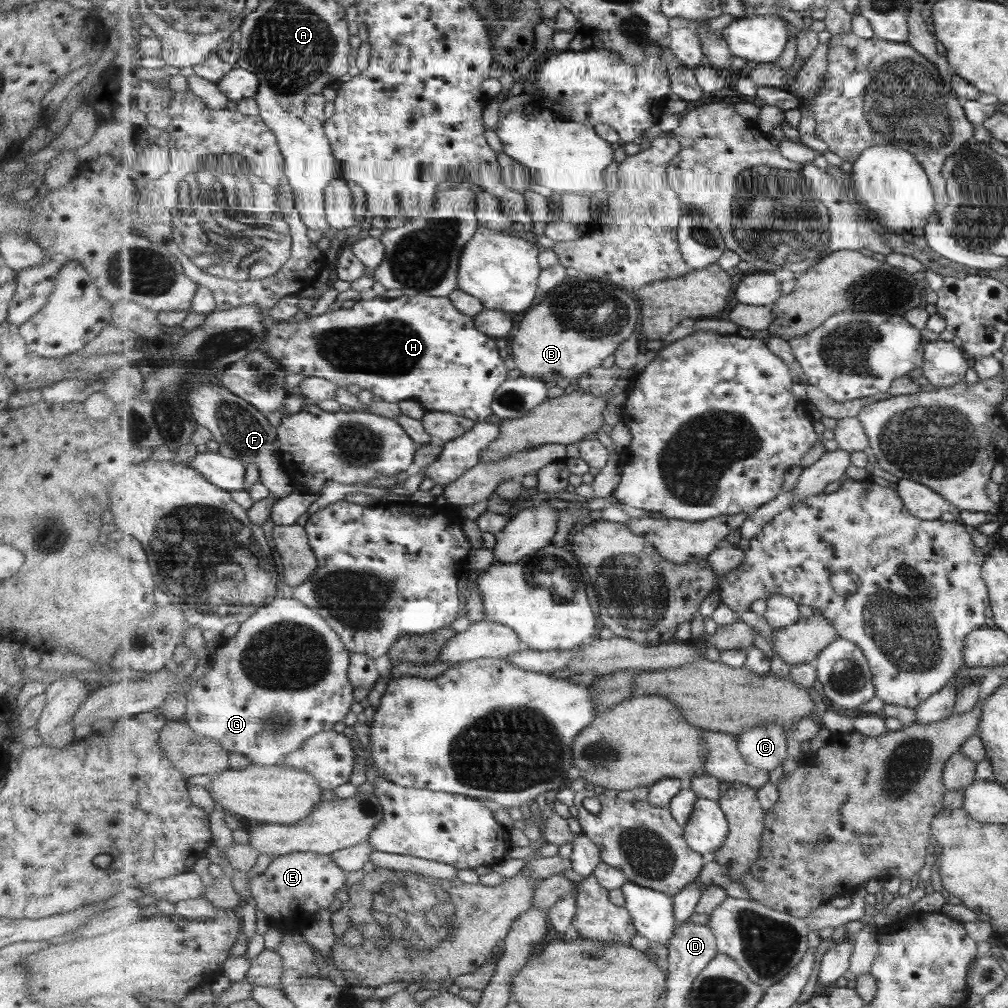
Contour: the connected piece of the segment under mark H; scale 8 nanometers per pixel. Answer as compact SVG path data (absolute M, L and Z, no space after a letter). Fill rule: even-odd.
M418 294L417 296L401 295L400 298L387 299L384 296L376 296L374 299L356 301L353 307L343 308L325 312L322 315L307 317L306 319L296 321L269 322L265 335L268 351L266 354L273 360L280 362L285 370L290 374L304 374L308 377L319 377L330 380L339 387L351 386L356 384L360 389L367 389L373 395L380 396L385 402L401 402L402 400L419 401L427 411L437 411L451 413L457 416L464 416L476 423L483 423L485 418L493 414L492 404L497 389L507 380L509 372L505 366L504 353L497 348L495 339L481 332L476 327L473 317L462 313L456 308L453 301L447 298L437 296L427 296Z

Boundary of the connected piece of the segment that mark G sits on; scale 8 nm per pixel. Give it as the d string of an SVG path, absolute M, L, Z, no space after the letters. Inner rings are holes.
M276 598L269 606L260 607L254 612L249 620L241 625L239 633L235 637L227 638L227 644L213 653L211 656L212 669L202 680L199 680L197 685L192 686L191 690L185 693L188 709L184 720L198 733L218 740L230 754L237 753L247 756L251 760L251 765L277 766L283 764L285 756L299 750L307 739L311 739L319 732L331 730L337 722L345 720L345 716L351 712L351 706L355 702L355 698L353 698L354 688L349 680L348 671L351 659L352 653L346 648L341 636L333 631L329 624L325 623L320 614L307 608L296 598Z

